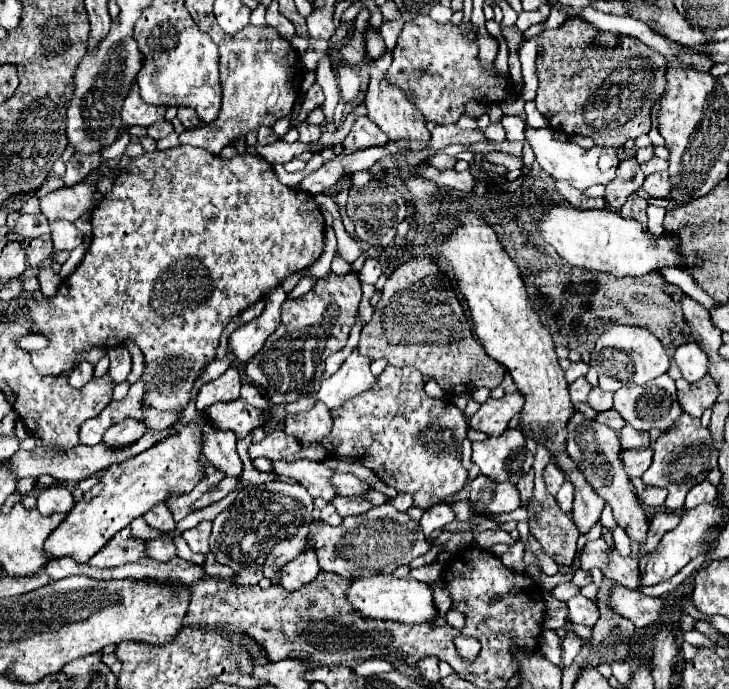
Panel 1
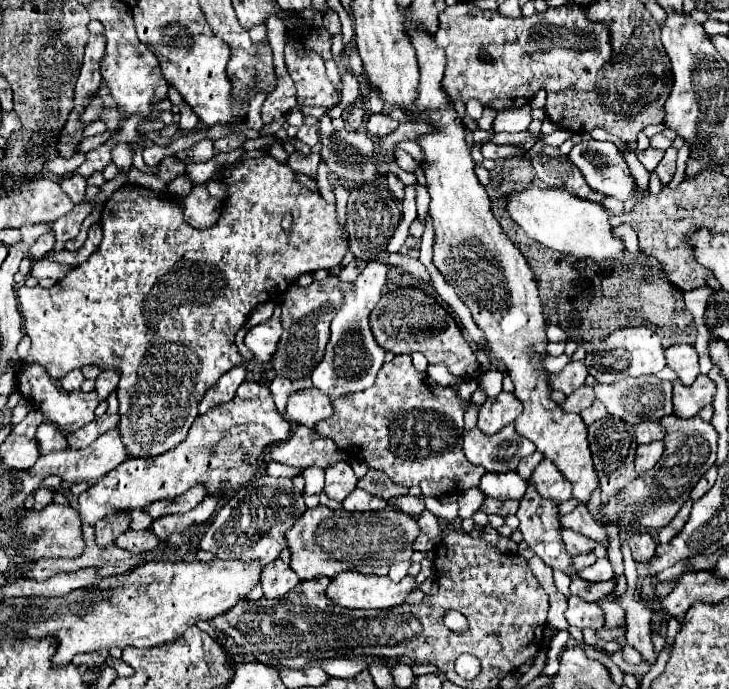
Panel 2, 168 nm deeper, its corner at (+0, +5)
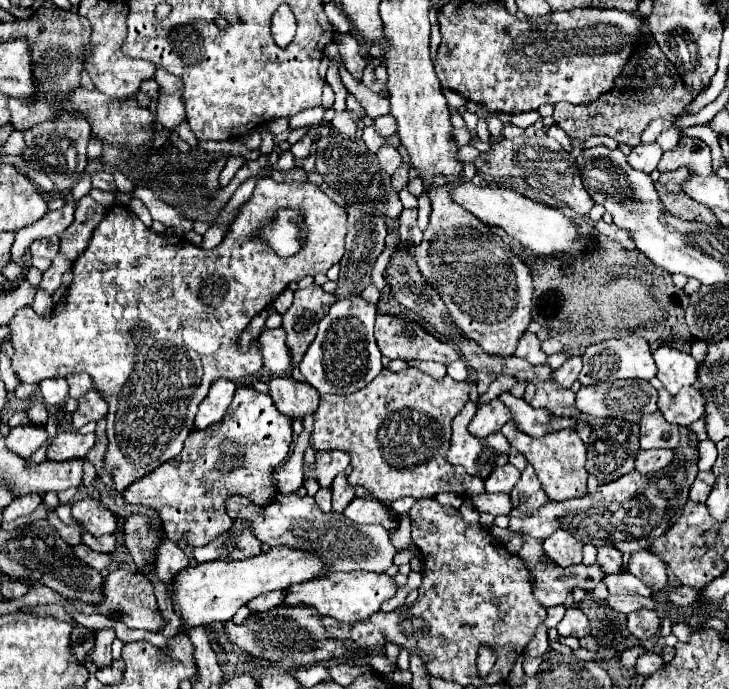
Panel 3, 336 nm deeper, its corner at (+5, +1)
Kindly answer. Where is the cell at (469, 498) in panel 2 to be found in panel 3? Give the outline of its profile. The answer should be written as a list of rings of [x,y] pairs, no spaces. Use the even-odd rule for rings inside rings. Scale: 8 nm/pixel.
[[[487,494],[487,496],[477,496],[477,498],[471,498],[471,502],[477,506],[479,512],[489,512],[489,514],[493,514],[493,516],[499,516],[499,514],[509,516],[509,512],[511,512],[509,494]]]

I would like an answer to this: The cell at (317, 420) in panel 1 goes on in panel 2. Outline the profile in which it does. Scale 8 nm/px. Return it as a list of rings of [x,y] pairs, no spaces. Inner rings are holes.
[[[308,388],[292,394],[286,404],[286,420],[290,424],[302,424],[314,428],[318,422],[328,420],[332,414],[332,402],[318,388]]]

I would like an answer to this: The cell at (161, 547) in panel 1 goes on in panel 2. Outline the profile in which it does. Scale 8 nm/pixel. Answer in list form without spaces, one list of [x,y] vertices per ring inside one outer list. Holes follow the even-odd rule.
[[[130,530],[130,532],[122,534],[122,536],[118,536],[118,546],[124,548],[124,550],[130,550],[130,552],[136,552],[136,554],[156,550],[162,544],[164,542],[158,536],[154,536],[152,530],[138,530],[138,532]]]

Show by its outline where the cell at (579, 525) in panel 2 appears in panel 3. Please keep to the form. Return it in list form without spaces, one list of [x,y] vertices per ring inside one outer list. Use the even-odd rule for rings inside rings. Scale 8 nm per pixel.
[[[611,546],[599,548],[597,562],[601,564],[601,568],[603,568],[607,574],[619,574],[619,572],[625,572],[621,552],[619,552],[619,550],[613,550]]]

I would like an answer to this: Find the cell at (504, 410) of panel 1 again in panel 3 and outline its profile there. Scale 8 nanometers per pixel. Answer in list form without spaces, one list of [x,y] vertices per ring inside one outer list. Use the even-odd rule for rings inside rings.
[[[495,398],[477,408],[477,414],[473,416],[467,430],[477,438],[485,438],[493,432],[499,432],[503,424],[509,420],[511,420],[511,410],[499,398]]]

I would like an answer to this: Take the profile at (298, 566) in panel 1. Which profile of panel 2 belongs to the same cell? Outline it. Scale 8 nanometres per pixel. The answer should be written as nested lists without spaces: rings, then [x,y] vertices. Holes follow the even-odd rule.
[[[280,558],[264,566],[260,580],[266,598],[280,598],[300,582],[298,574],[290,568],[290,564],[282,562]]]

